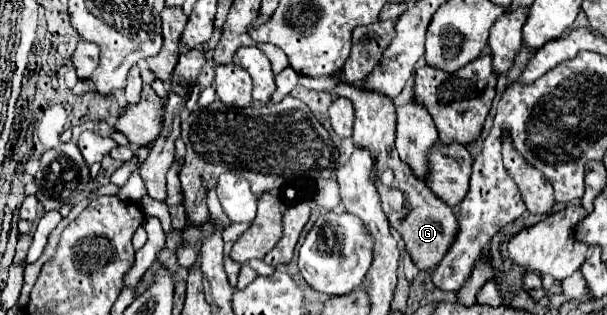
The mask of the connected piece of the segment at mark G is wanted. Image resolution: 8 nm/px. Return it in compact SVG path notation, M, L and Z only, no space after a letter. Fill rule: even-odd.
M340 82L334 92L354 104L354 148L366 148L374 158L372 182L378 188L390 226L402 236L414 266L418 266L418 270L434 270L434 264L438 264L438 260L446 254L446 248L450 248L458 222L454 220L452 208L442 204L442 200L438 200L430 188L414 176L410 166L398 158L394 148L394 102L386 100L386 96L374 96L374 92L358 92L356 86L346 82ZM404 192L410 192L410 200Z

